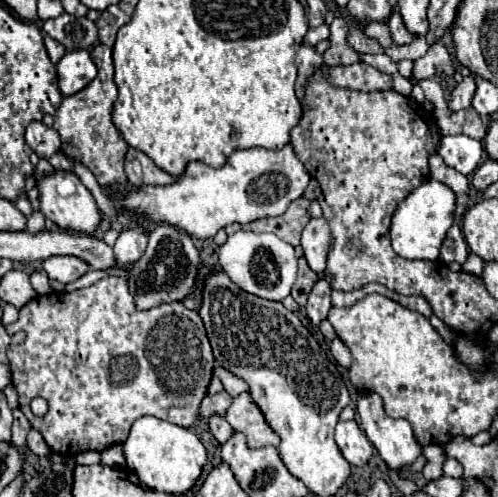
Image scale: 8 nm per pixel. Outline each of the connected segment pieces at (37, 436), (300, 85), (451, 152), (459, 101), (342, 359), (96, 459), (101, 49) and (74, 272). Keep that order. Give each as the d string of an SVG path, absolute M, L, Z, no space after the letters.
M30 430L26 444L36 456L48 456L50 454L50 448L46 446L46 442L44 442L44 438L42 438L42 434L38 430Z
M300 46L300 50L296 52L296 66L298 66L298 80L296 80L296 96L302 98L304 96L304 82L306 78L324 64L322 54L316 52L314 46Z
M464 134L444 136L440 140L438 154L450 168L468 176L478 168L480 160L482 160L482 144L470 136L464 136Z
M464 76L464 80L452 90L450 94L450 108L452 110L462 110L462 108L470 108L472 98L474 98L474 90L476 90L476 80L474 76Z
M336 338L336 340L332 340L332 346L330 346L330 352L332 352L332 356L336 358L336 362L340 364L340 366L344 366L344 368L348 368L350 366L350 362L352 362L352 356L350 356L350 350L344 346L344 342L340 340L340 338Z
M98 451L80 452L76 455L76 464L78 465L93 465L101 462L101 455Z
M96 44L90 50L90 54L96 66L100 68L100 72L84 90L72 96L66 96L62 100L54 116L54 130L62 138L62 152L70 158L80 160L84 166L88 166L100 186L126 186L128 178L124 174L124 156L130 146L126 144L120 130L112 122L112 110L118 98L118 88L114 84L112 48L104 44Z
M74 256L46 258L42 262L42 268L44 268L44 272L48 274L50 280L58 280L62 284L74 282L76 278L80 278L88 270L86 262L82 262L80 258L74 258Z

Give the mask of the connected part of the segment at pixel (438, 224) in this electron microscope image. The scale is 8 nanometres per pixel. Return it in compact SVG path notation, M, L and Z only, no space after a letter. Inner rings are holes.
M426 180L422 186L418 186L406 196L406 200L396 208L392 216L390 236L394 252L406 260L436 260L440 246L446 238L446 232L454 224L454 216L456 216L454 190L438 180Z

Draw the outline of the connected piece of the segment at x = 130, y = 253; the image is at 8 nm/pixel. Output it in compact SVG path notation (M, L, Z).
M122 230L116 244L114 244L116 262L120 266L136 262L144 252L146 242L148 242L146 232L142 232L142 230Z

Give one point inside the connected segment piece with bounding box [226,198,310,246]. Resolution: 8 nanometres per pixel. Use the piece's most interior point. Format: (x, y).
(289, 226)

